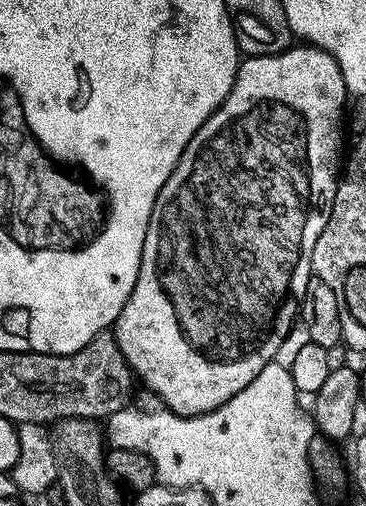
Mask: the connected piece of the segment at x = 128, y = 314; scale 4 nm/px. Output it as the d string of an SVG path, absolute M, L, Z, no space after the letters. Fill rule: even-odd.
M291 45L286 51L251 54L238 64L234 85L225 101L225 110L212 112L208 121L200 125L192 141L188 141L176 169L172 169L168 181L164 181L148 221L140 273L136 277L132 297L128 297L124 309L120 309L120 317L114 322L112 330L116 345L120 345L120 353L124 353L137 382L155 391L167 408L174 403L224 405L236 397L236 393L240 393L240 389L244 389L244 385L248 385L248 381L252 381L252 377L256 377L264 365L275 362L280 341L288 337L291 327L299 318L306 286L314 270L312 249L316 249L316 237L324 233L324 225L328 225L328 217L332 213L340 178L340 160L344 155L344 110L347 105L348 92L340 65L328 52L311 45ZM302 131L306 131L306 163L302 163Z

